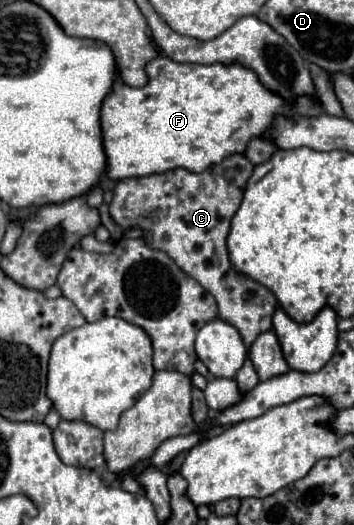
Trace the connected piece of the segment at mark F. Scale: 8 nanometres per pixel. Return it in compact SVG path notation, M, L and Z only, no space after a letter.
M165 55L155 57L149 65L147 65L147 75L149 75L149 83L141 89L129 87L121 81L115 81L113 91L105 97L103 107L101 107L101 129L103 129L103 145L105 145L105 153L107 153L107 175L111 179L127 179L127 177L145 177L145 175L153 175L153 173L165 173L177 167L183 167L187 171L193 173L201 173L211 165L221 163L223 159L227 159L229 155L237 155L237 153L245 153L247 145L251 139L265 135L265 131L269 131L269 123L273 123L273 119L277 115L321 115L323 113L323 105L317 99L317 103L309 103L309 99L301 99L297 97L297 107L289 107L289 103L285 103L285 99L281 99L281 95L273 95L273 91L269 91L255 75L255 71L243 67L241 63L213 63L213 65L195 65L195 63L177 63Z

